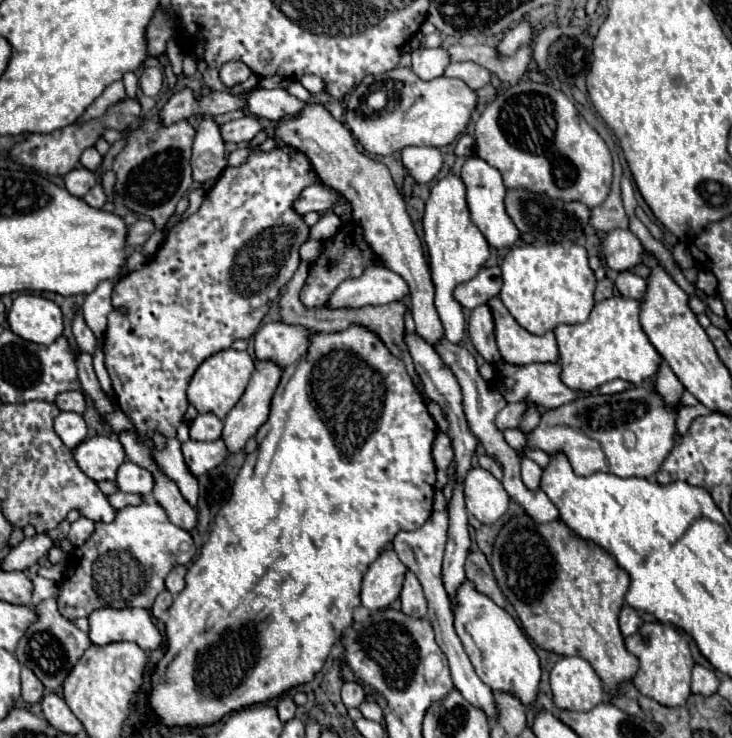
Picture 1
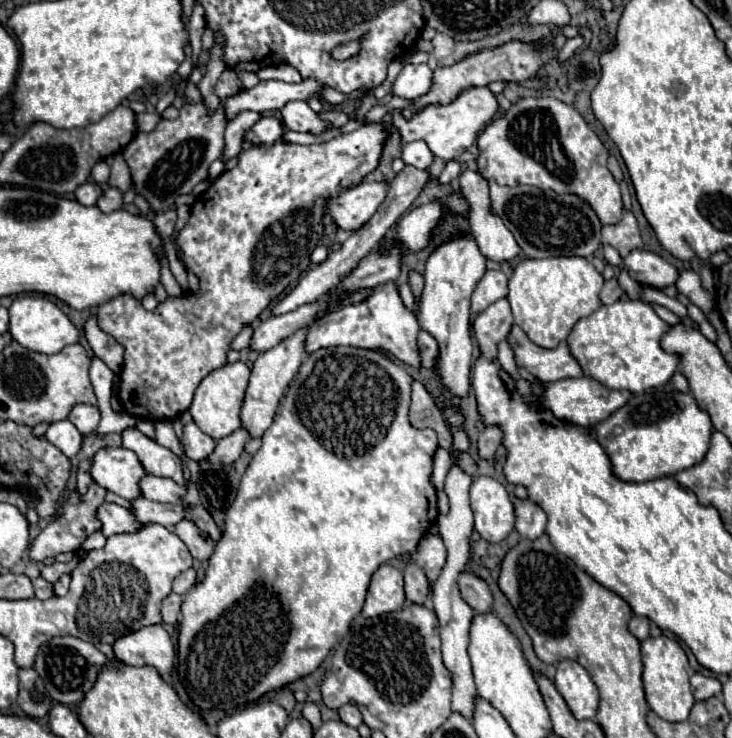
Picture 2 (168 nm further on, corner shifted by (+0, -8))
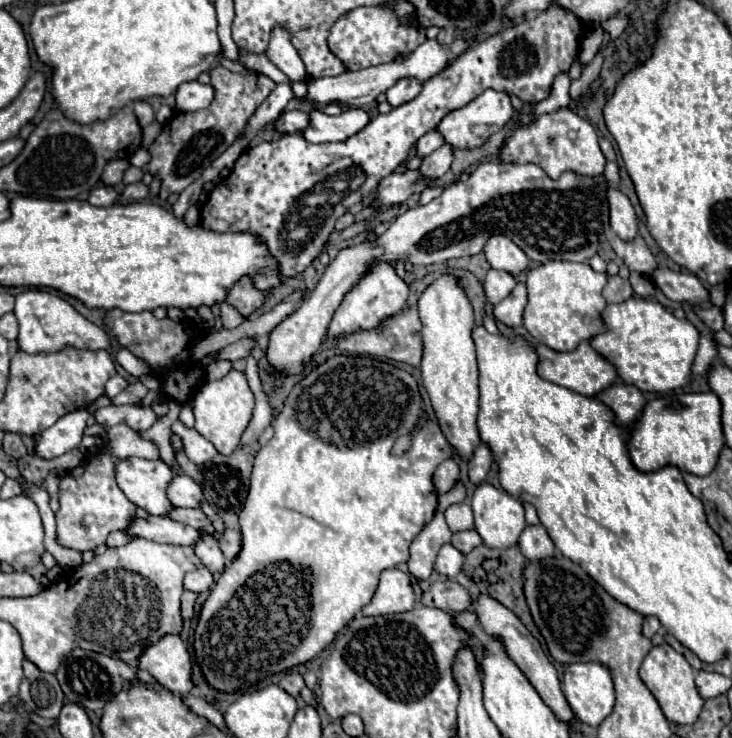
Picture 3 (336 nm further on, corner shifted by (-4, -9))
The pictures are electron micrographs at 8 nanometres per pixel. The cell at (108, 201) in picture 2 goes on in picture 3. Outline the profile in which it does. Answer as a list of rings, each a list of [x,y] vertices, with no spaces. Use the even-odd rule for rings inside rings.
[[[142,181],[140,183],[132,183],[132,185],[126,185],[124,193],[120,195],[120,203],[128,203],[128,201],[142,201],[146,199],[150,193],[148,185],[144,185]]]

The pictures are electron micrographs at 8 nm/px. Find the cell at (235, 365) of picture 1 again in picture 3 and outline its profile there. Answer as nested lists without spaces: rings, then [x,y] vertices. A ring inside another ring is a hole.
[[[232,369],[226,377],[198,389],[194,397],[194,419],[196,419],[194,429],[202,437],[206,437],[218,449],[218,453],[230,455],[240,445],[240,437],[250,423],[252,409],[254,409],[254,395],[248,387],[248,381],[244,373]]]

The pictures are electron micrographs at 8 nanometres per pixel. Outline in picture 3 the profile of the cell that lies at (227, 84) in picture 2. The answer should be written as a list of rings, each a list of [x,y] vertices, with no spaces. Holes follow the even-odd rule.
[[[198,81],[182,83],[176,91],[176,109],[178,111],[198,111],[212,103],[214,89]]]

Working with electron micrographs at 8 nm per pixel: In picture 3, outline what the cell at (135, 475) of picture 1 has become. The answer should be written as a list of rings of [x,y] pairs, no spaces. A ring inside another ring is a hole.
[[[188,475],[172,479],[172,487],[168,487],[168,497],[176,507],[200,507],[204,501],[200,485]]]

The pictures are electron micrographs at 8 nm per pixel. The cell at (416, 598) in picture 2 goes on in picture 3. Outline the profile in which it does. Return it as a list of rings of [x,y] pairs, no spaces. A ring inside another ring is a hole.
[[[438,511],[434,515],[434,519],[414,537],[414,541],[410,545],[408,569],[416,579],[430,577],[430,573],[434,569],[436,553],[444,543],[450,541],[450,537],[452,537],[452,531],[448,529],[444,515]]]

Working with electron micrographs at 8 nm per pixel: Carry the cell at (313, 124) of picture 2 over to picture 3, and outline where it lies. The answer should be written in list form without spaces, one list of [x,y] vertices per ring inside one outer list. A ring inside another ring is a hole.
[[[358,107],[346,109],[338,117],[330,117],[318,109],[314,109],[310,115],[312,115],[312,123],[304,129],[304,137],[310,143],[344,141],[356,135],[358,131],[362,131],[370,121],[370,115]]]

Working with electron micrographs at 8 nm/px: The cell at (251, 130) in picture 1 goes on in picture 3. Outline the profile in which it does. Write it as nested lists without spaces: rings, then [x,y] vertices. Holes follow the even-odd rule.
[[[286,111],[282,113],[282,117],[278,119],[276,129],[282,133],[296,133],[296,131],[304,131],[310,123],[310,113],[306,111]]]

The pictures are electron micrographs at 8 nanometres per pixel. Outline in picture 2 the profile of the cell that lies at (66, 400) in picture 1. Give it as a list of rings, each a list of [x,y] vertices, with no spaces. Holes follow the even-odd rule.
[[[76,404],[72,406],[68,420],[82,432],[82,434],[90,434],[96,430],[98,422],[100,422],[100,410],[98,406],[90,406],[90,404]]]

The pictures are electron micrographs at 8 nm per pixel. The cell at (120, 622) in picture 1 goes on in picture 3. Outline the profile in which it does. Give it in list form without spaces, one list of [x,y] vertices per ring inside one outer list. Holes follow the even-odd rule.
[[[166,635],[160,643],[148,647],[140,657],[140,669],[150,671],[162,687],[176,695],[190,693],[194,687],[192,657],[178,635]]]

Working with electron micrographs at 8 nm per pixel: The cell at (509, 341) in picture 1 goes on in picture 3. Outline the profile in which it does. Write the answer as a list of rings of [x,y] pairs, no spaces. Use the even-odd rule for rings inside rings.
[[[582,341],[570,353],[558,353],[546,345],[538,345],[538,355],[540,355],[540,365],[538,365],[540,377],[544,377],[556,385],[562,385],[566,389],[572,389],[580,395],[586,395],[586,397],[600,395],[602,391],[606,391],[610,385],[614,385],[618,381],[616,367],[610,361],[606,361],[602,355],[598,355],[588,341]]]

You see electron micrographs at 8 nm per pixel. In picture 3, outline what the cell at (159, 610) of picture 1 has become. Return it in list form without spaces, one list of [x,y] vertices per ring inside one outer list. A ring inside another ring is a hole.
[[[184,591],[182,595],[182,617],[186,621],[192,621],[194,619],[194,603],[196,603],[198,595],[192,593],[192,591]]]

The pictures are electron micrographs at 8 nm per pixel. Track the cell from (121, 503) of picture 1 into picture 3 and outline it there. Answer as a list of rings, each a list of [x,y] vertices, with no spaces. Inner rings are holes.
[[[176,507],[176,511],[172,511],[170,515],[174,521],[180,521],[180,523],[188,523],[192,527],[206,527],[210,525],[212,521],[204,515],[202,509],[182,509],[182,507]]]

